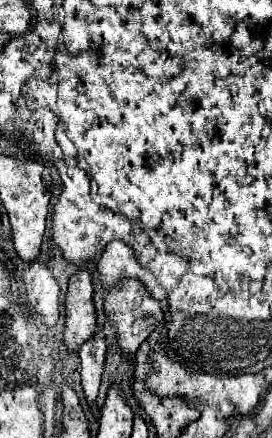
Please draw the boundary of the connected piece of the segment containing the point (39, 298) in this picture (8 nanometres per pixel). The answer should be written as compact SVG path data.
M40 261L30 265L22 281L26 285L26 301L36 309L36 313L42 317L42 323L46 327L56 325L58 321L58 297L60 297L60 287L58 281L52 277L48 267Z

